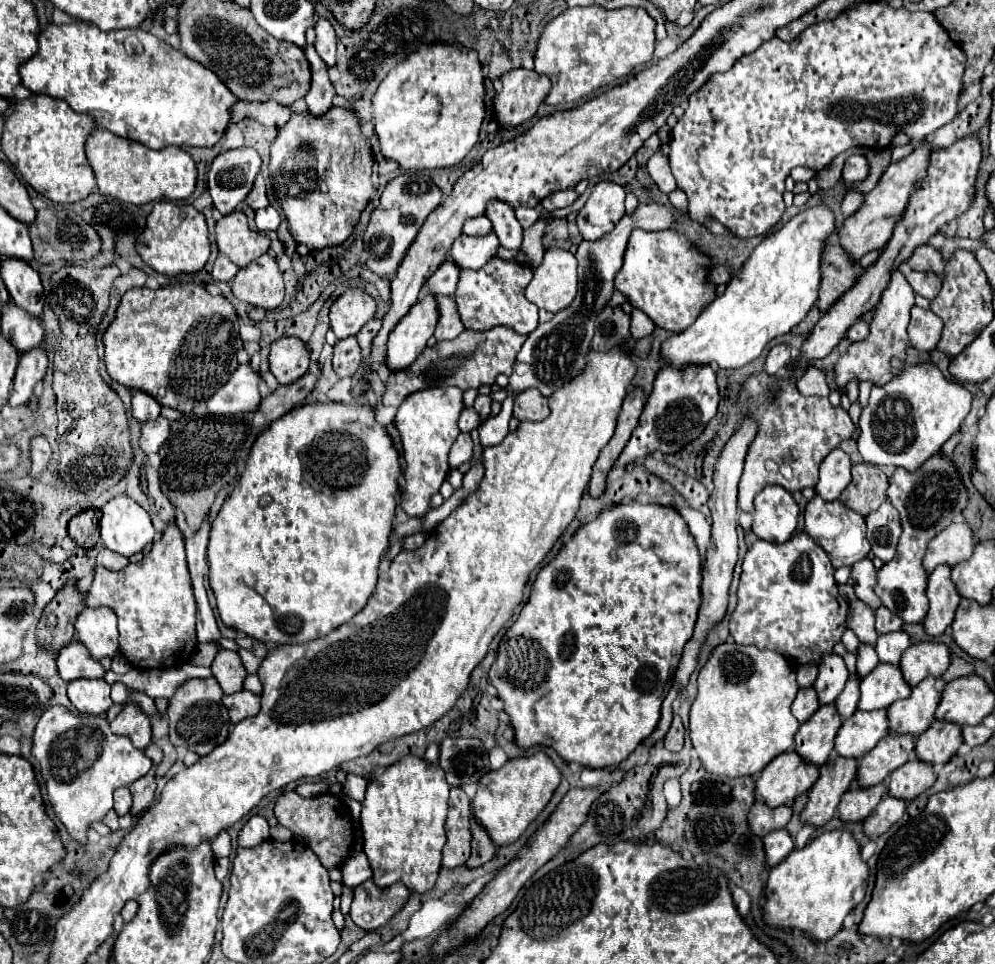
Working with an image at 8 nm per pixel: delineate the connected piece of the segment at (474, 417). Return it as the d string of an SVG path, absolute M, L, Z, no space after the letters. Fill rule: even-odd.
M471 407L471 409L463 409L461 411L461 415L459 415L459 429L461 431L473 431L473 429L477 429L479 427L479 415L477 415L477 411Z

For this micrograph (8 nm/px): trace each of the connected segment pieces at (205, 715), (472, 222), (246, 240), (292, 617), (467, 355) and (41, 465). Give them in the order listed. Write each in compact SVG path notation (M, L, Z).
M215 677L209 679L189 679L185 681L169 701L167 719L169 719L169 739L175 747L187 747L197 755L211 753L217 745L225 743L231 731L231 721L227 709L221 703L223 691Z
M481 217L481 219L469 219L469 223L465 223L465 227L463 227L463 233L465 235L477 235L477 237L485 237L485 235L489 235L493 231L493 227L491 227L491 221L487 219L487 217Z
M241 211L217 221L215 239L219 251L227 255L237 267L245 267L269 249L269 237L249 229L247 217Z
M355 395L351 403L327 403L327 405L305 403L301 407L295 407L281 419L277 419L271 427L267 427L255 439L249 459L245 463L245 471L241 473L229 499L225 499L221 511L217 513L211 525L211 537L207 545L209 585L215 593L221 621L227 627L243 631L245 635L261 643L301 645L317 637L325 637L339 625L353 619L365 607L377 583L379 561L389 545L389 535L393 529L393 517L395 517L397 493L399 493L399 483L397 483L399 475L401 475L401 465L399 465L399 455L393 447L393 441L387 435L387 431L375 421L371 407L365 403L361 395Z
M493 327L489 331L463 331L453 341L441 341L435 347L425 349L411 367L399 369L387 379L387 389L383 393L383 405L399 407L403 399L415 391L433 387L433 385L453 385L459 389L477 389L481 385L493 385L499 373L509 375L513 367L513 359L521 349L525 337L513 335L513 331L505 327Z
M35 437L31 441L31 477L33 479L41 479L43 473L47 471L47 465L49 465L49 459L51 459L51 445L47 443L45 437Z

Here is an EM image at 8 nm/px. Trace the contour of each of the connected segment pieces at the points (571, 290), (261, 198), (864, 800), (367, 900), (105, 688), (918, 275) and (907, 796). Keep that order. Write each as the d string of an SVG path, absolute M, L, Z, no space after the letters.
M551 247L545 251L543 263L533 269L533 281L525 289L525 297L539 309L557 313L575 299L577 293L577 259L573 253Z
M261 175L255 179L255 185L253 185L253 189L249 191L245 203L247 203L251 209L261 209L261 207L267 207L267 205L269 205L269 201L267 201L267 191L265 191L265 181L263 181Z
M877 785L873 789L859 789L851 787L843 797L837 807L837 817L841 821L863 821L869 817L869 813L877 807L877 803L883 799L887 789L883 785Z
M373 881L361 883L353 891L353 905L351 905L351 919L357 927L365 931L375 931L391 921L391 917L405 905L409 891L395 883L389 891L377 891Z
M103 679L71 681L67 693L77 711L87 715L101 715L113 705L109 697L109 683L105 683Z
M907 271L905 273L907 283L913 287L913 291L925 299L935 299L937 293L941 291L941 281L937 279L937 275L931 273L921 273L921 271Z
M911 759L909 763L901 765L889 775L889 795L903 799L903 801L913 801L917 799L923 791L927 791L935 783L937 775L929 763L921 763L919 759Z

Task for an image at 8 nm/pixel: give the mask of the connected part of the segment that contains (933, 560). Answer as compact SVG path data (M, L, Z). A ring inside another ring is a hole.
M957 519L929 541L929 549L923 557L923 567L927 573L939 565L953 567L961 561L967 561L973 555L973 547L975 543L969 525Z

